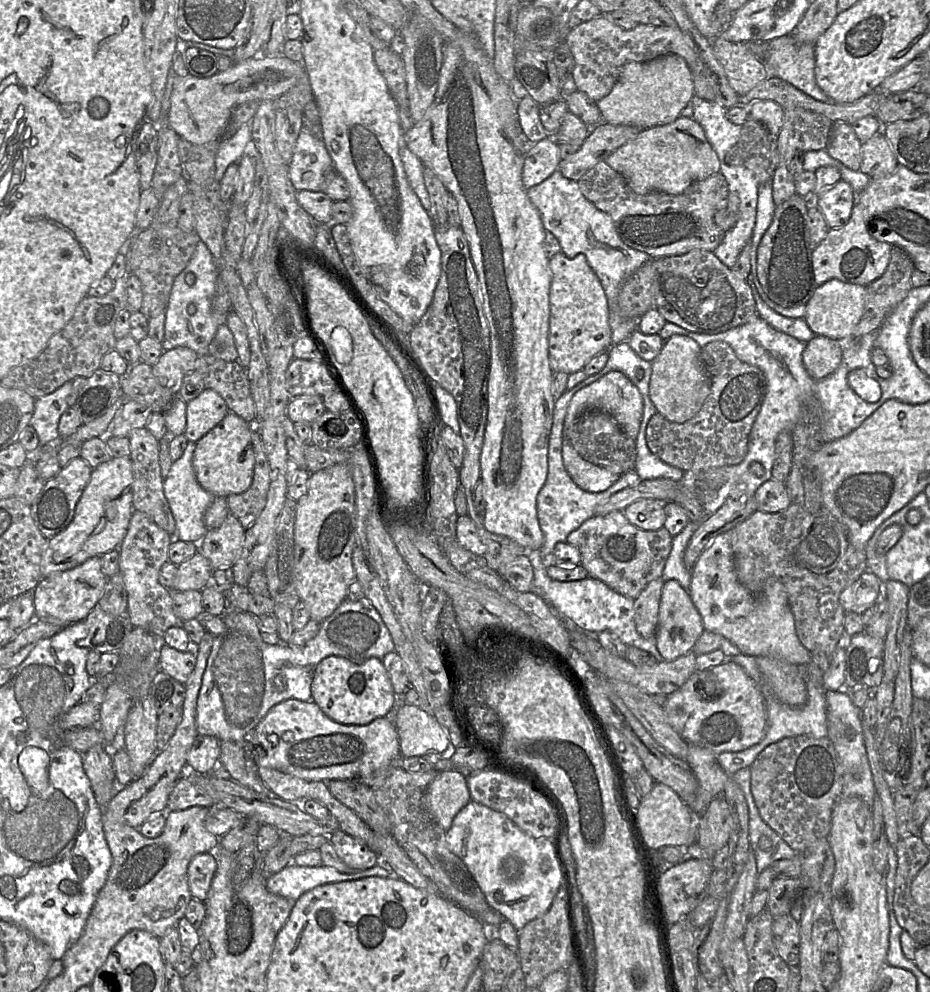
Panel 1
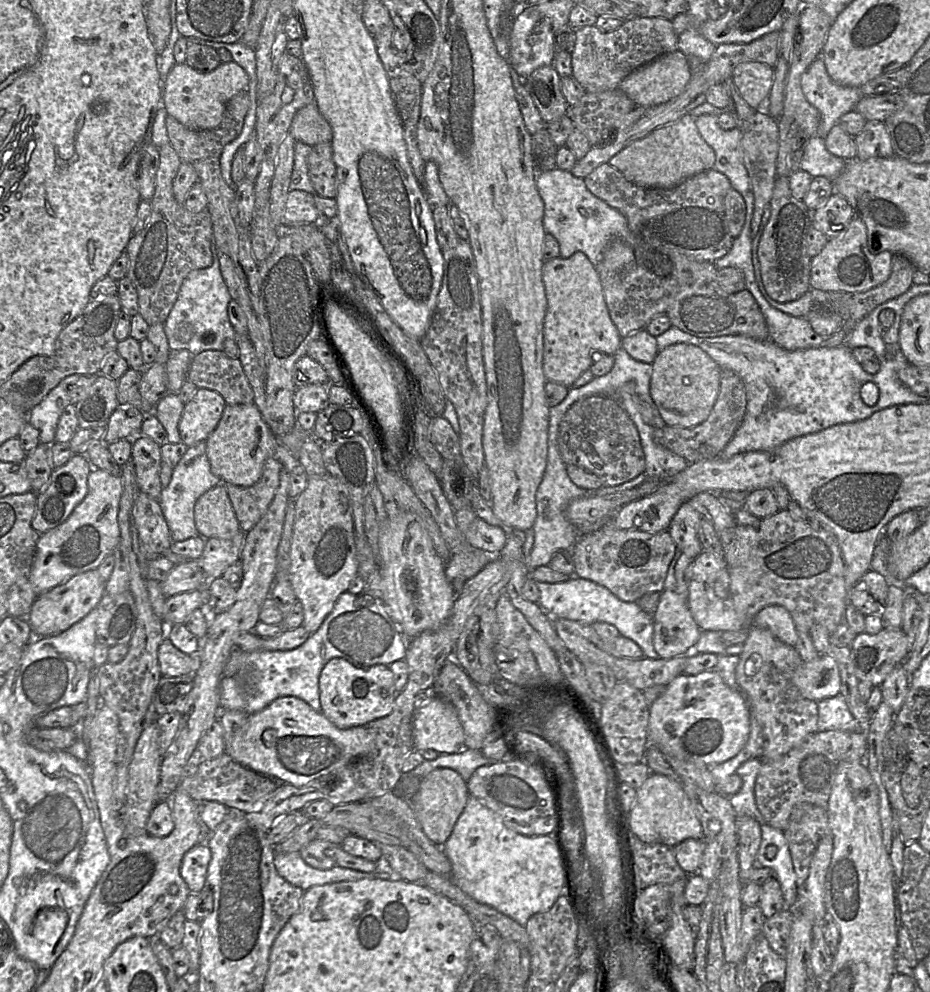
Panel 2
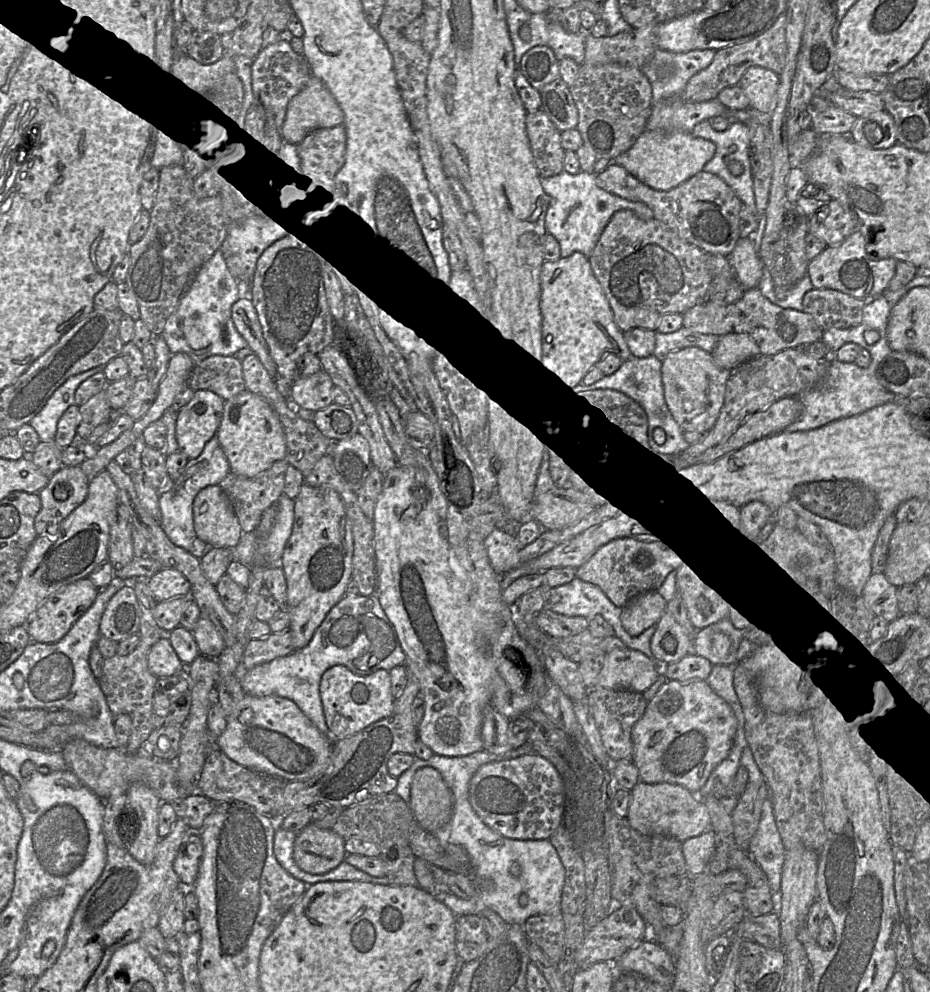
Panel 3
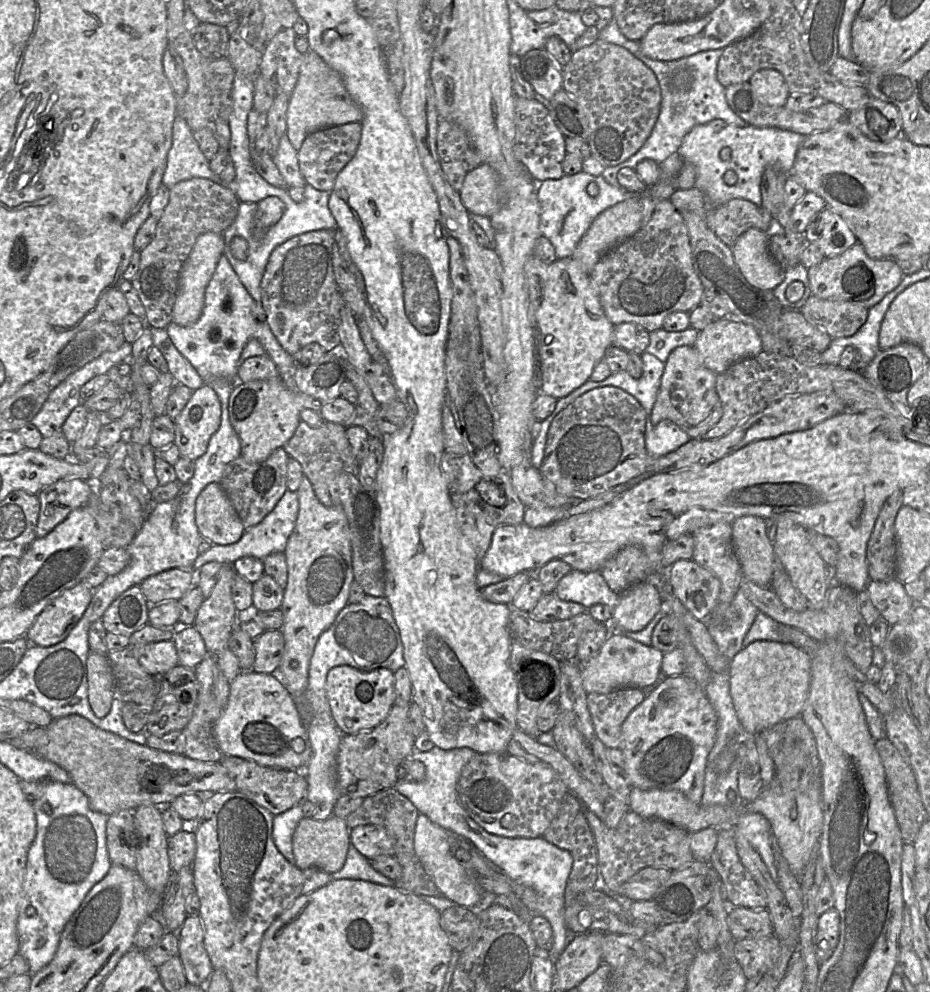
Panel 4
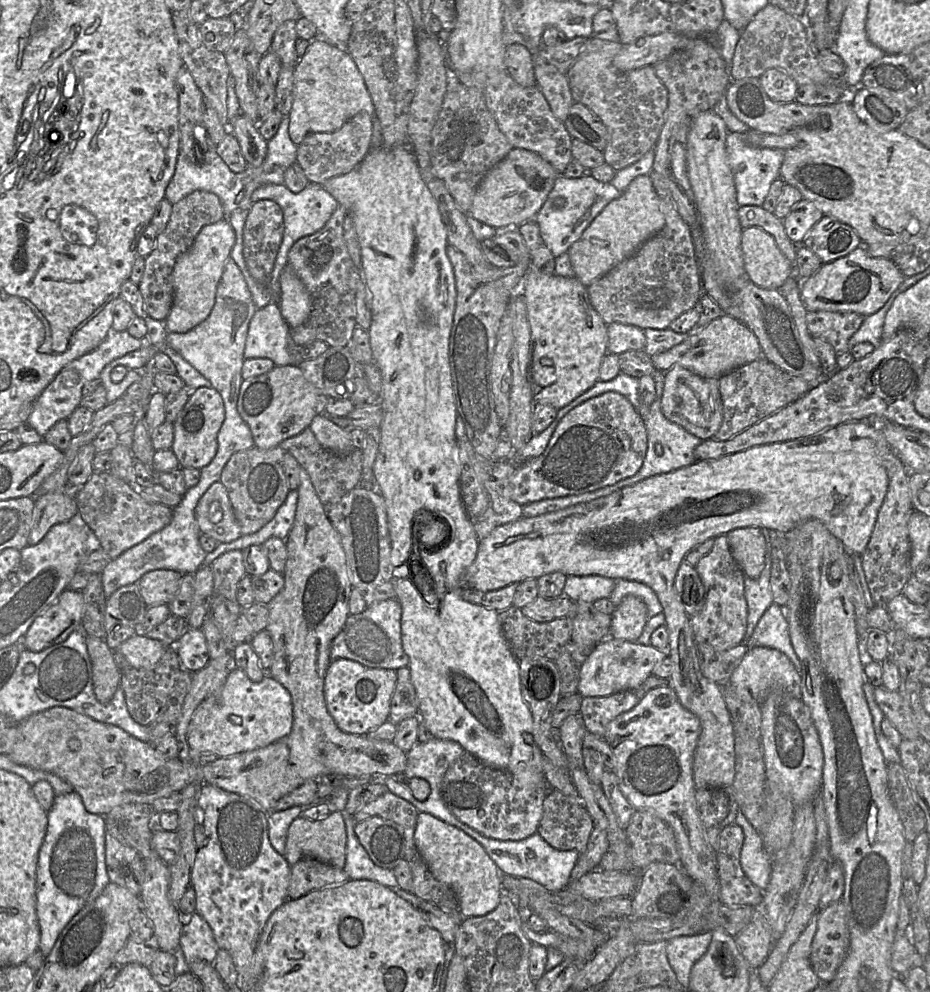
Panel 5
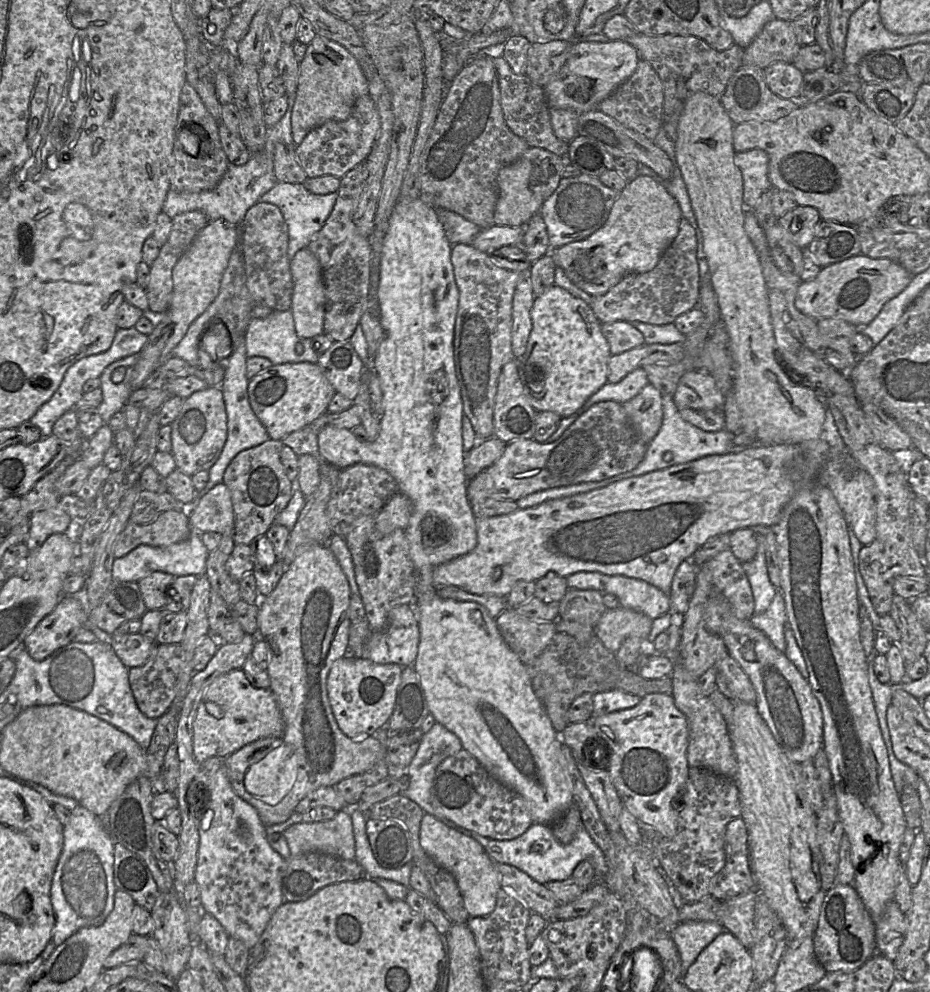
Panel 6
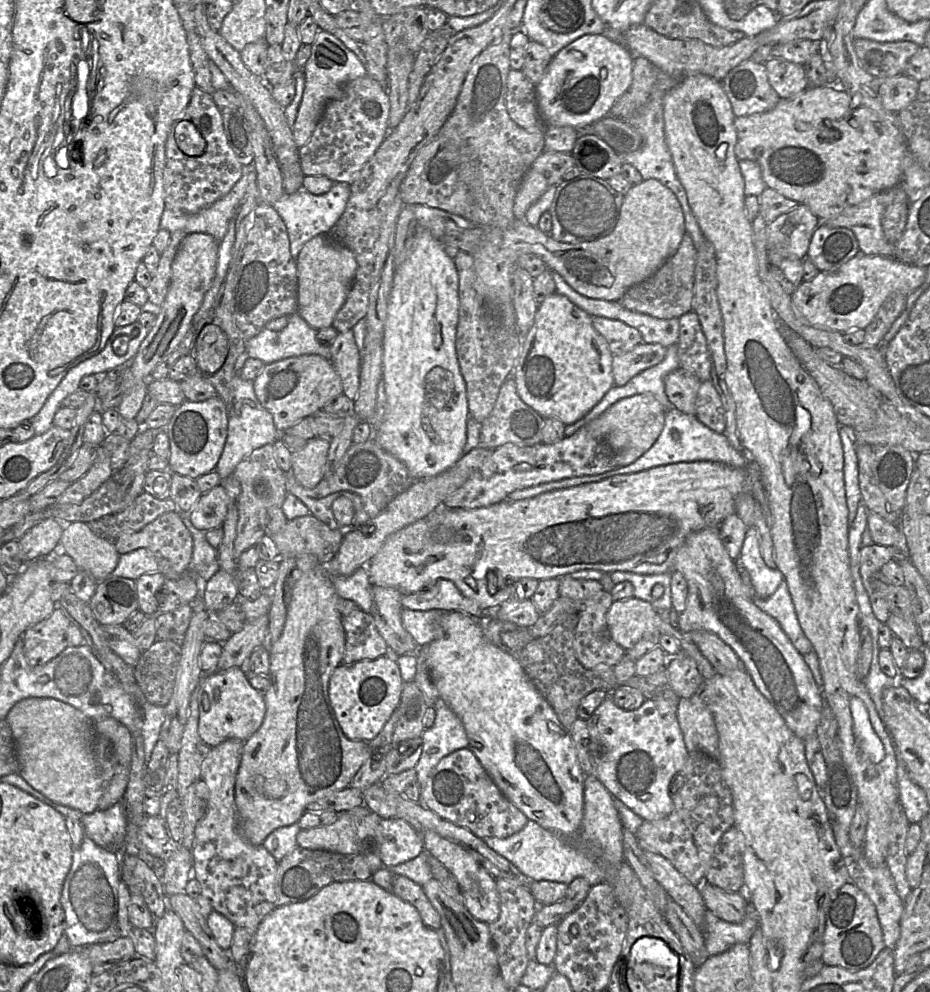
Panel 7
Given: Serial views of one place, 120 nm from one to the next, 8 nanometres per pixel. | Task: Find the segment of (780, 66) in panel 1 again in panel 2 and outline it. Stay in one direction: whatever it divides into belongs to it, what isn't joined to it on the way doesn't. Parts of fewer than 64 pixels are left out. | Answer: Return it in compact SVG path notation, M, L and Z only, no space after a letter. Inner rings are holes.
M820 56L801 75L801 88L808 102L821 113L818 135L822 138L827 137L841 116L855 110L864 96L859 87L841 85L833 81Z

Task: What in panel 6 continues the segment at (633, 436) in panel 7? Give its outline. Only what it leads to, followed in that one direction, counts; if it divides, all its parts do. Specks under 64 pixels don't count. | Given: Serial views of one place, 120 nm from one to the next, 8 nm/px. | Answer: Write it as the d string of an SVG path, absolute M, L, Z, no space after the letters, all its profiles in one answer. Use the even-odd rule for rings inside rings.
M647 384L634 398L622 404L630 423L645 444L659 432L663 421L662 395Z

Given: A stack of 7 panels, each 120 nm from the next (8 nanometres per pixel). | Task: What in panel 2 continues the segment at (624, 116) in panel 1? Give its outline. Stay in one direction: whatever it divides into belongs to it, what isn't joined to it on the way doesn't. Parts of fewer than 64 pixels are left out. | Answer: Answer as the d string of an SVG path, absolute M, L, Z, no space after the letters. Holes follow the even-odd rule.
M679 50L666 53L630 73L619 85L637 106L659 105L677 97L691 79L687 57Z

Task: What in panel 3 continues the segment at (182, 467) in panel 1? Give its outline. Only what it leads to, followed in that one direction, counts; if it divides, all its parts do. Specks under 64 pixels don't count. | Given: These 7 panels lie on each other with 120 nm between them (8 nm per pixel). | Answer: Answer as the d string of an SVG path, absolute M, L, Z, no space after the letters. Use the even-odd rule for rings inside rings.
M215 435L206 443L197 458L188 460L182 474L175 480L172 488L159 495L160 524L175 545L187 551L190 550L196 538L193 524L194 498L206 486L219 485L229 471L229 462Z

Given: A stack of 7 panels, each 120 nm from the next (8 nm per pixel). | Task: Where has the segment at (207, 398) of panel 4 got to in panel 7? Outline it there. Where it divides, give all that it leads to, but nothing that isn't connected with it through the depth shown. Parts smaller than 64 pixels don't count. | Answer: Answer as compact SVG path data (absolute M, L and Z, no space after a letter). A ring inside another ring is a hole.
M219 397L202 402L184 401L164 428L170 443L169 471L196 480L215 470L228 436L228 409Z

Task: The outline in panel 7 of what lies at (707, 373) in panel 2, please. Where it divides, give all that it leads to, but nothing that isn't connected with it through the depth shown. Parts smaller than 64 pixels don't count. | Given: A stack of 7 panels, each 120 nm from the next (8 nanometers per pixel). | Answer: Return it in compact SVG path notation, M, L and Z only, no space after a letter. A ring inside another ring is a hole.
M711 380L701 382L699 386L695 416L712 431L724 434L726 426L724 409Z

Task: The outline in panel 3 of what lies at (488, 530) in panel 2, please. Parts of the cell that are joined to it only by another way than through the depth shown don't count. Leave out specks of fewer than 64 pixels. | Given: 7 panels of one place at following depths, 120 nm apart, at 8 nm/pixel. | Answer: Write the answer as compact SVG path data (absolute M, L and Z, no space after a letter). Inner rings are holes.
M500 528L494 529L485 539L488 558L492 568L503 574L519 565L518 550L523 547L514 537Z

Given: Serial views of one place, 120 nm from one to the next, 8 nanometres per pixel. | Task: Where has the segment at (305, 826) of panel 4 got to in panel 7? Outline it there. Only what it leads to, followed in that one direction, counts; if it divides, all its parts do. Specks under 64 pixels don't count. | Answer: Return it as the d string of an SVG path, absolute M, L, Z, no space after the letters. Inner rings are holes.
M338 813L337 819L330 824L310 829L301 829L297 834L297 845L307 849L319 849L341 854L356 854L358 846L356 832L351 818L346 813Z

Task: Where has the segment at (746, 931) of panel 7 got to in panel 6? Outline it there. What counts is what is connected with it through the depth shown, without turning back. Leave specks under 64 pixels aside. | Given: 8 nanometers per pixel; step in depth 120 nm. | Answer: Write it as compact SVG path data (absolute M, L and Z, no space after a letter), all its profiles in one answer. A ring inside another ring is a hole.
M694 921L678 924L671 932L681 957L682 975L694 964L703 950L726 931L719 922Z

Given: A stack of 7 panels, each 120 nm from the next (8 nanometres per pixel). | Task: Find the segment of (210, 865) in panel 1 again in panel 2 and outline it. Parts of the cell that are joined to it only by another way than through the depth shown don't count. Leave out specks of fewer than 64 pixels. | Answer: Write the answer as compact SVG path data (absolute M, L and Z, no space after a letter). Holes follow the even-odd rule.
M205 841L187 851L182 859L180 874L190 893L200 893L211 861L211 850Z

